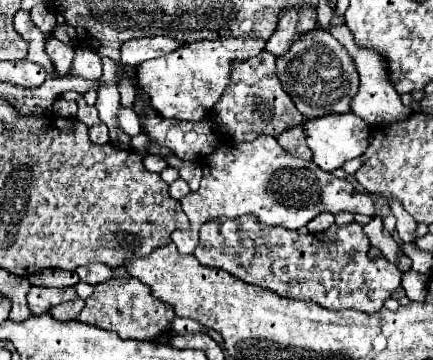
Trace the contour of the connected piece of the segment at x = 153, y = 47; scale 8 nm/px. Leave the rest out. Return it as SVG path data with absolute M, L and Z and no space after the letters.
M151 36L151 38L129 40L121 46L121 64L139 66L145 60L161 58L169 52L175 52L179 46L181 46L181 42L175 38L169 38L169 36Z

